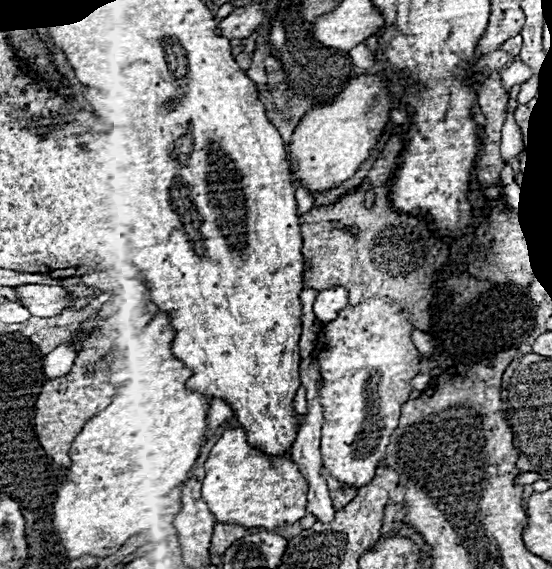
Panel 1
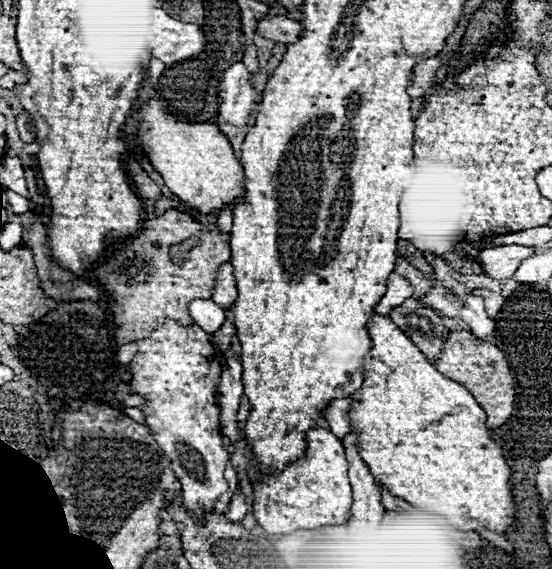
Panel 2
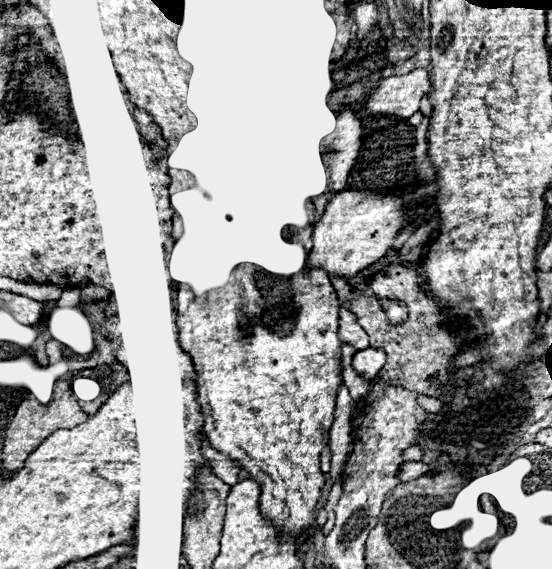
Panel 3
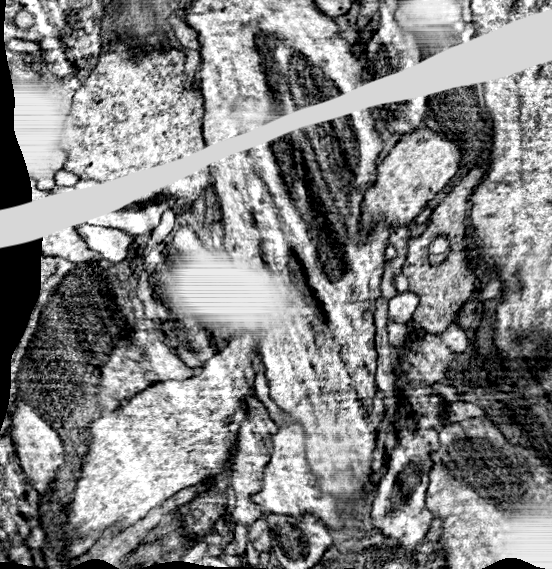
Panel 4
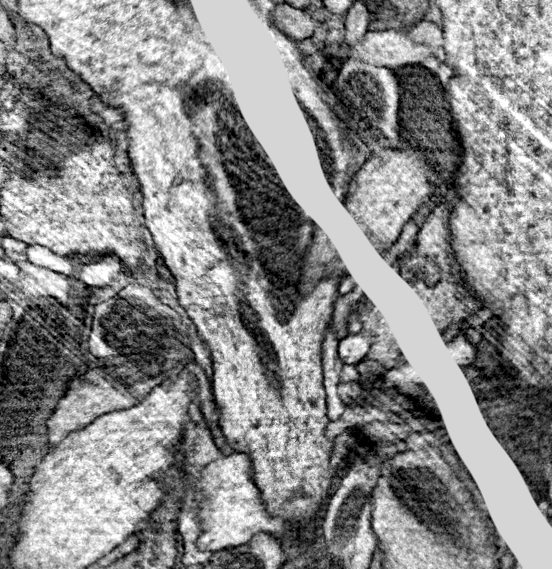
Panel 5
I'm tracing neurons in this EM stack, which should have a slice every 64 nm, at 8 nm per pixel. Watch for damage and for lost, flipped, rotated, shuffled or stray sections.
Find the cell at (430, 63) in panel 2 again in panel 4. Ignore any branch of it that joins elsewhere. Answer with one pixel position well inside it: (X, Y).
(187, 36)

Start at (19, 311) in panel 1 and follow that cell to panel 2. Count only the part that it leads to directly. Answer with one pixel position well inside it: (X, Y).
(539, 268)

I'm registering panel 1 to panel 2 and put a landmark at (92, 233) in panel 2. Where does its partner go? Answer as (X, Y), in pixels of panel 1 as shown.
(435, 211)

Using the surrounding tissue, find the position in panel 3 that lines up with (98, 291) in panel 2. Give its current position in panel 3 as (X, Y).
(475, 354)

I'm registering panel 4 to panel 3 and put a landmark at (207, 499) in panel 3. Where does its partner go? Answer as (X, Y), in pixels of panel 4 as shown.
(260, 442)

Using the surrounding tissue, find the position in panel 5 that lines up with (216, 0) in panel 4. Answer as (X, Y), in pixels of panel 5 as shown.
(145, 71)

